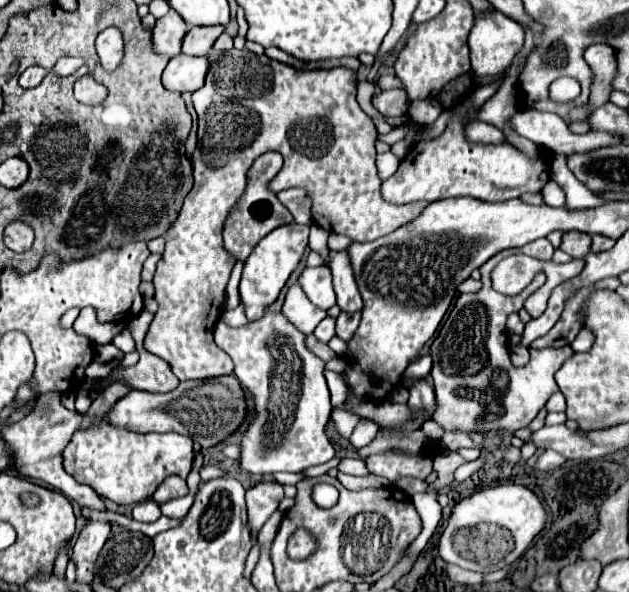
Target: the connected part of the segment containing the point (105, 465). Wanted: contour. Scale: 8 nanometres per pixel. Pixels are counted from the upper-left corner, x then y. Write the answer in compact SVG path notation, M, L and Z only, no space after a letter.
M116 382L110 384L102 394L98 394L88 408L86 416L94 418L94 426L88 430L74 432L70 444L64 448L64 470L78 480L80 484L88 484L98 492L98 496L108 498L120 506L130 506L146 500L148 496L154 494L158 484L166 476L182 476L186 478L194 452L192 452L192 440L188 436L180 434L136 434L112 424L106 424L100 416L106 416L106 412L114 406L116 400L124 398L126 392L132 388Z

